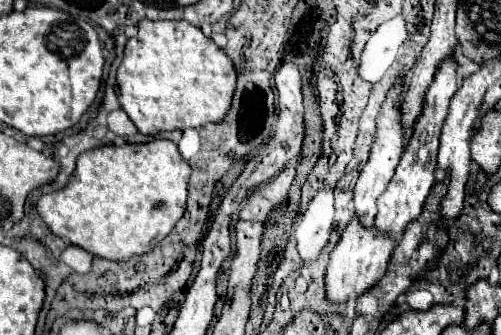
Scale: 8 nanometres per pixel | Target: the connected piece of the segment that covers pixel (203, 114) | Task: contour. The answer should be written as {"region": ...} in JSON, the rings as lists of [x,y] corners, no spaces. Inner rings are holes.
{"region":[[[144,19],[138,23],[138,35],[126,43],[116,95],[138,131],[154,137],[162,131],[222,123],[232,107],[236,77],[232,59],[198,27],[186,21]]]}

